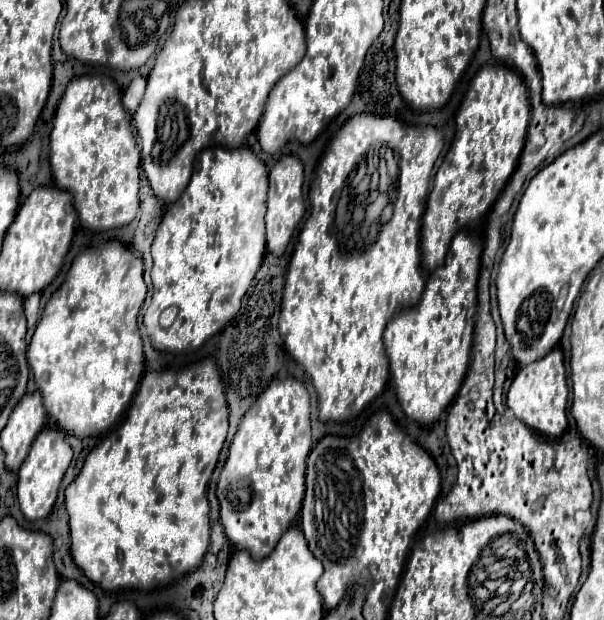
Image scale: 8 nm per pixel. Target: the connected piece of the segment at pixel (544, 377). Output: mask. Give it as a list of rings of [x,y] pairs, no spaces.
[[[560,349],[550,351],[546,357],[522,367],[508,391],[508,407],[520,417],[530,429],[540,431],[548,437],[562,437],[568,425],[566,419],[566,401],[568,401],[568,387],[566,387],[566,369],[564,357]]]

